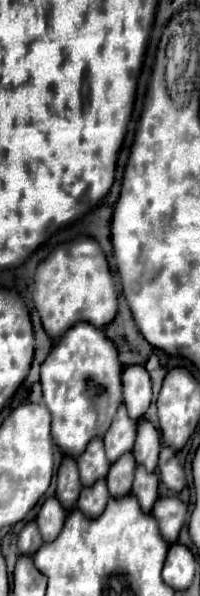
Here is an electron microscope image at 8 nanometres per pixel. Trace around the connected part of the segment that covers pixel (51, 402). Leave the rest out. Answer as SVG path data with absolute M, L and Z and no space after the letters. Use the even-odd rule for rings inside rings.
M78 322L68 328L50 348L40 366L40 384L44 404L52 414L52 438L64 454L76 458L92 438L104 436L122 402L120 376L122 364L116 344L106 338L104 330L88 322Z

